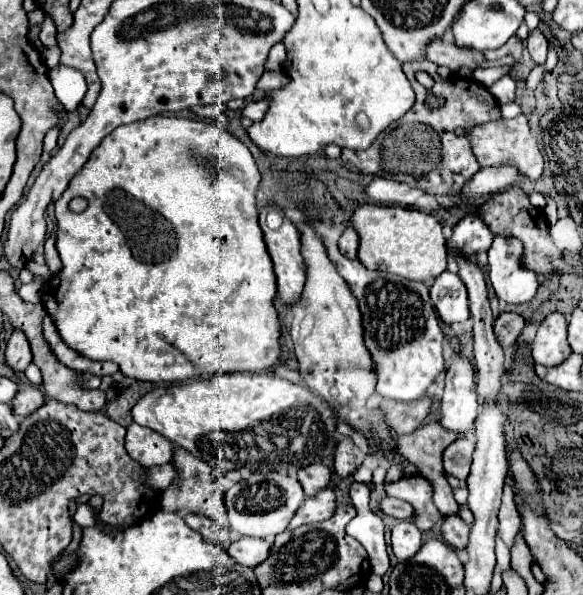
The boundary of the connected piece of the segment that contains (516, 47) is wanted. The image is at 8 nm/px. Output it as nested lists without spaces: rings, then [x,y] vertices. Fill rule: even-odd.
[[[512,37],[506,45],[502,45],[500,49],[494,49],[494,51],[484,51],[484,57],[488,61],[494,61],[494,59],[500,59],[504,55],[514,55],[516,59],[520,59],[522,55],[522,41],[518,41],[516,37]]]

